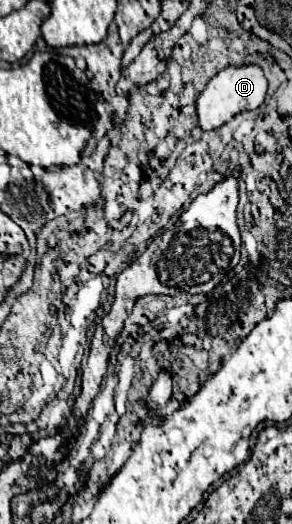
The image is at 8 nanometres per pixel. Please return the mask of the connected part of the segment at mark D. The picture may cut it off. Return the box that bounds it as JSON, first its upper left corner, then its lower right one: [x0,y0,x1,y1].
[197,65,267,131]

